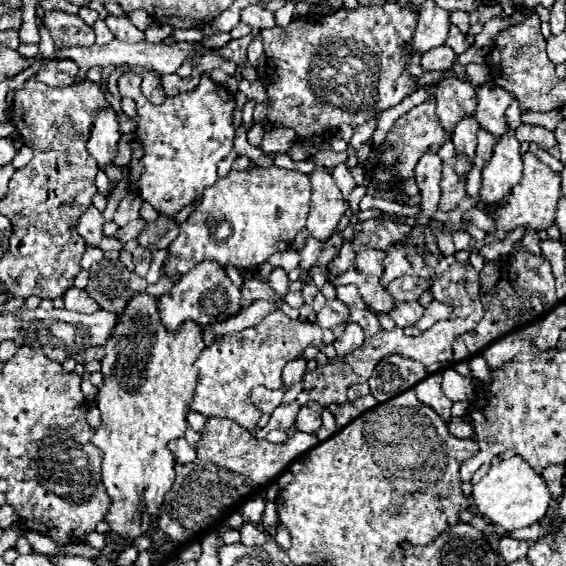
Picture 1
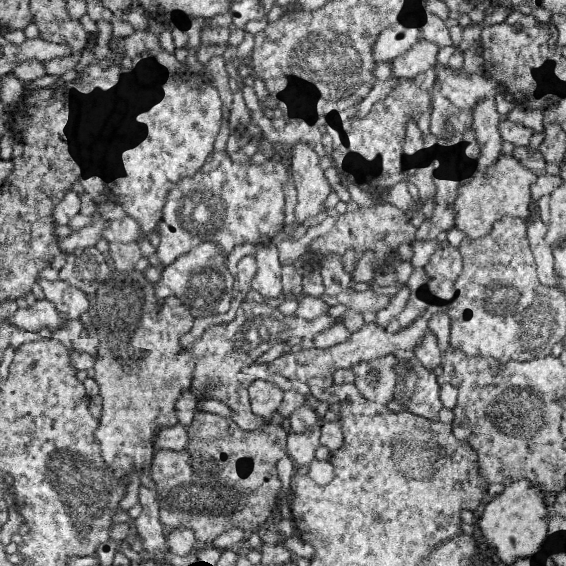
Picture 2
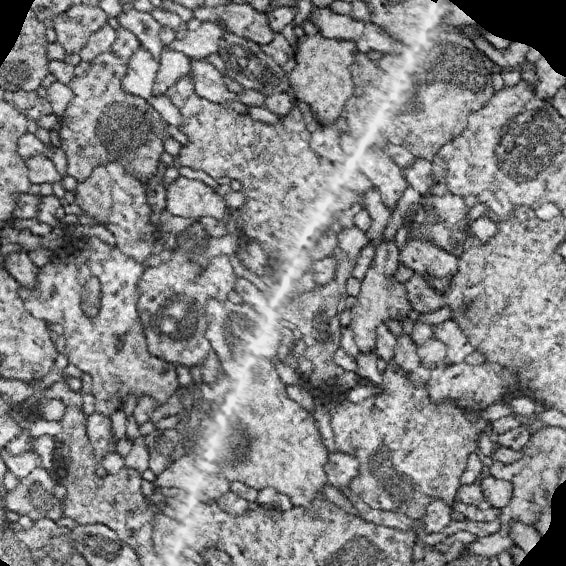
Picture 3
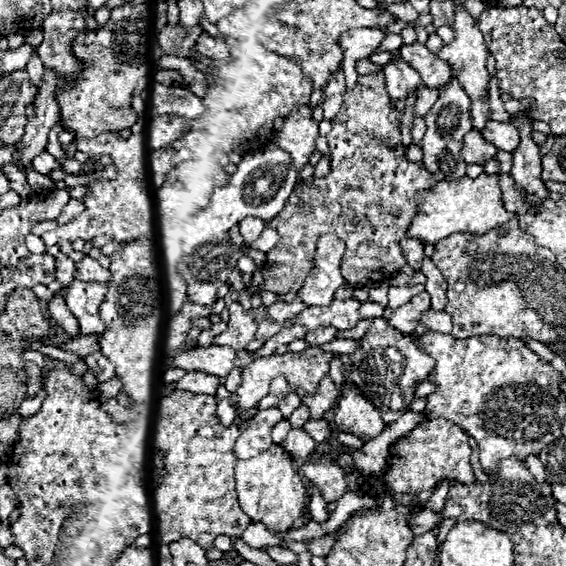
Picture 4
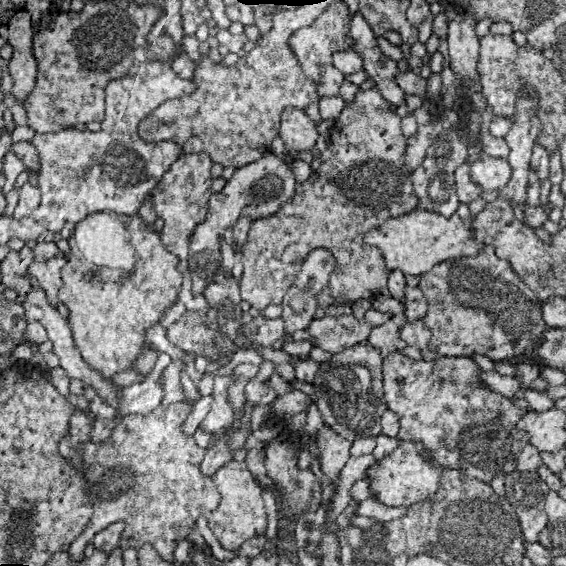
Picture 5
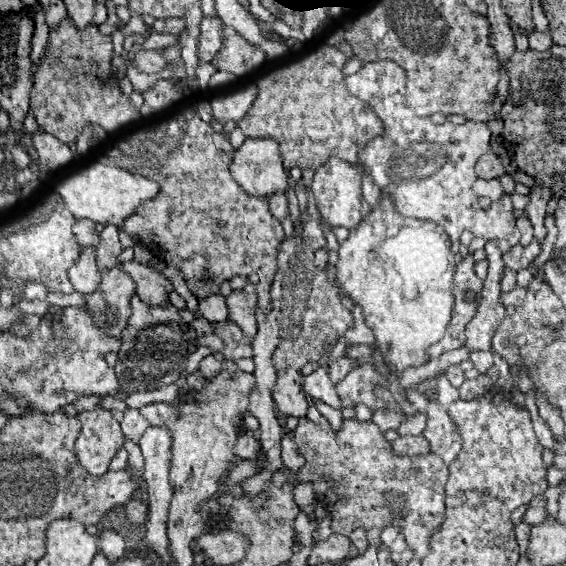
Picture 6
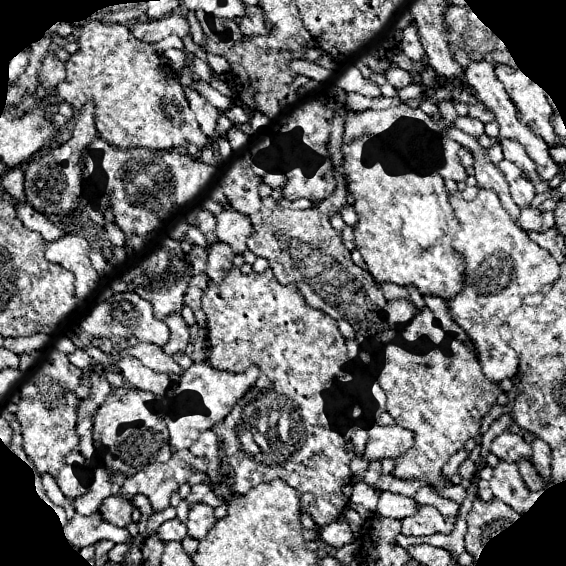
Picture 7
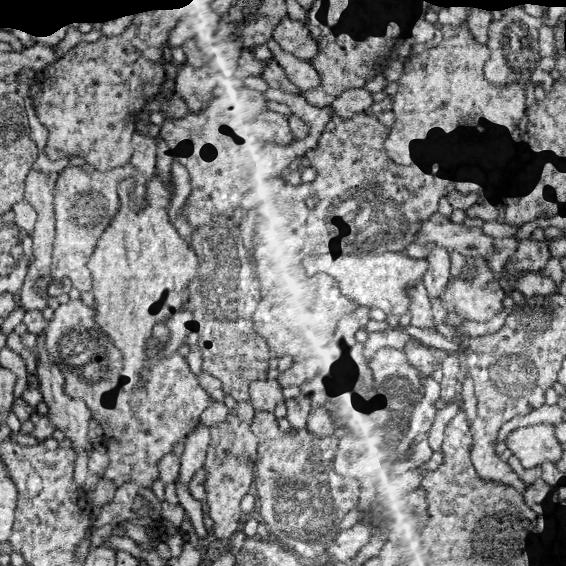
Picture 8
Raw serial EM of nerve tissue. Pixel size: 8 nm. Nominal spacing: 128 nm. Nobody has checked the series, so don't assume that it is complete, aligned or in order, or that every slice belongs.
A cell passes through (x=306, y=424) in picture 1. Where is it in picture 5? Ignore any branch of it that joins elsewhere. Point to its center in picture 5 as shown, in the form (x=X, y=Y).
(x=223, y=452)

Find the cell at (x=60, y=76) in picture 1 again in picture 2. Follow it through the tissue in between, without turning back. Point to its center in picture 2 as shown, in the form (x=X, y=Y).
(x=31, y=70)

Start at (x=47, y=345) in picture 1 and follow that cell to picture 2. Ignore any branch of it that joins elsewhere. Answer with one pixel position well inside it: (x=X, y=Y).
(x=42, y=314)

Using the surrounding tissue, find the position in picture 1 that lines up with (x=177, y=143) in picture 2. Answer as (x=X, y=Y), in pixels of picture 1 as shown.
(x=191, y=150)

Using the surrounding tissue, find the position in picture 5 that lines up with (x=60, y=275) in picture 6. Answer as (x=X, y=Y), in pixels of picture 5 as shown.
(x=438, y=334)

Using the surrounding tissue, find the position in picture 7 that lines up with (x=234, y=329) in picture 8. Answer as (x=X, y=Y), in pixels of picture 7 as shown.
(x=309, y=261)

